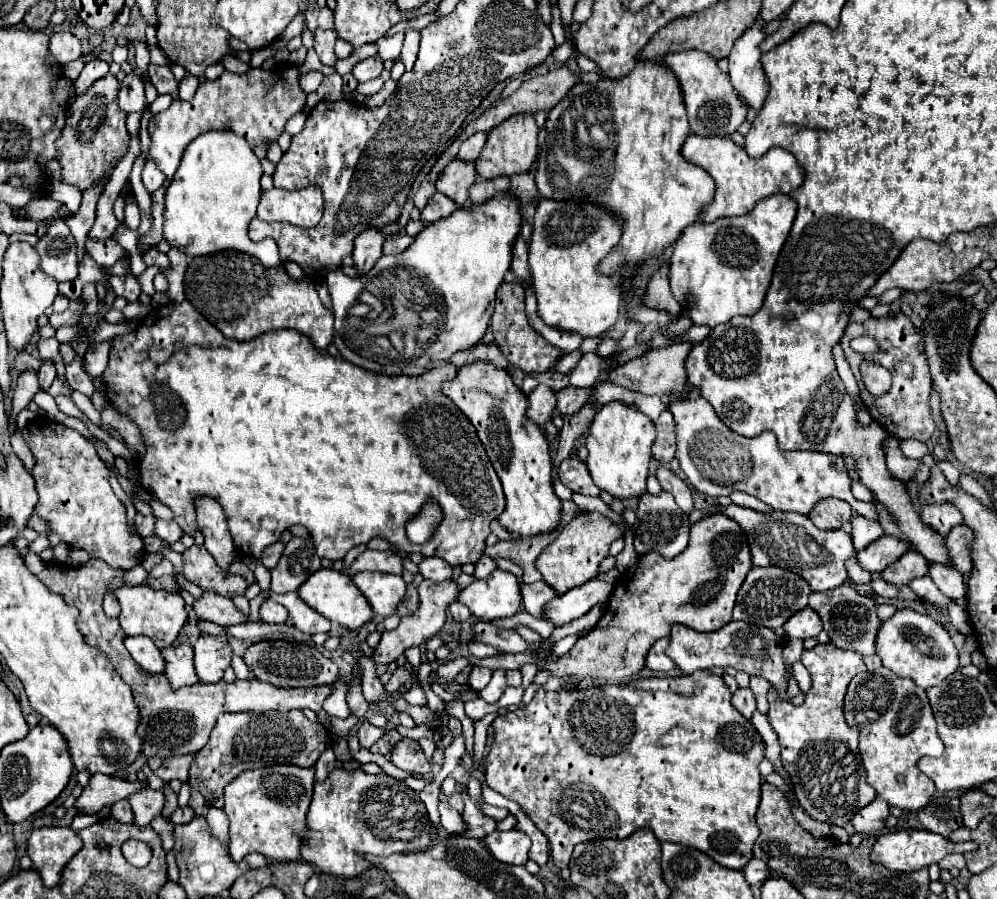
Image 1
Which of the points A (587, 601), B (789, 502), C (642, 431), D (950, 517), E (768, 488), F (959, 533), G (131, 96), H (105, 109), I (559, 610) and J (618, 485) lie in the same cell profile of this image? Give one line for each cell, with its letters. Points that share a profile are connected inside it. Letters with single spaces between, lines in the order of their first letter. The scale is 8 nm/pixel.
A I
B E
C J
D
F
G
H

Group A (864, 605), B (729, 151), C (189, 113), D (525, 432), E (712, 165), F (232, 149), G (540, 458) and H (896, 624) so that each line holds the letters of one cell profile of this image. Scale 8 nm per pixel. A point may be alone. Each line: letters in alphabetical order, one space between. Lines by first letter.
A
B E
C
D G
F
H

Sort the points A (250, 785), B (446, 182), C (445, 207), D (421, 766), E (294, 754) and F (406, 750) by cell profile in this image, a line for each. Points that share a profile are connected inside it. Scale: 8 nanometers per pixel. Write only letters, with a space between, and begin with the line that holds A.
A
B
C
D F
E

